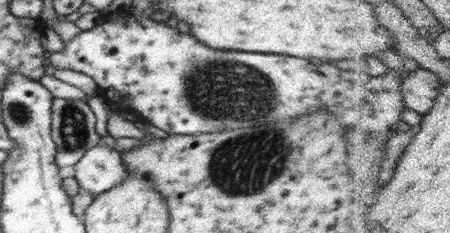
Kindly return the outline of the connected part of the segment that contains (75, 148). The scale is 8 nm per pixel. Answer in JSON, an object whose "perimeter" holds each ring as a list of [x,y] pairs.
{"perimeter":[[[62,98],[52,100],[51,136],[57,147],[55,162],[59,168],[74,165],[88,149],[92,149],[102,141],[94,128],[95,123],[96,117],[86,101]]]}

